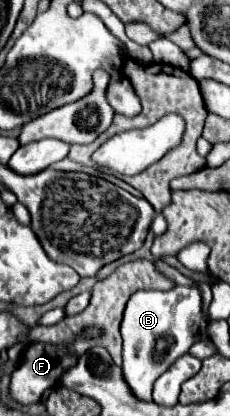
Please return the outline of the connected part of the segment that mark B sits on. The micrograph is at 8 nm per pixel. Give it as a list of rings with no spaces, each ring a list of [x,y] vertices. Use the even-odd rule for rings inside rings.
[[[197,287],[135,291],[127,301],[120,326],[122,370],[133,393],[141,395],[141,399],[151,399],[155,379],[175,363],[177,355],[183,355],[195,341],[206,338],[207,324],[202,314],[201,291]]]

